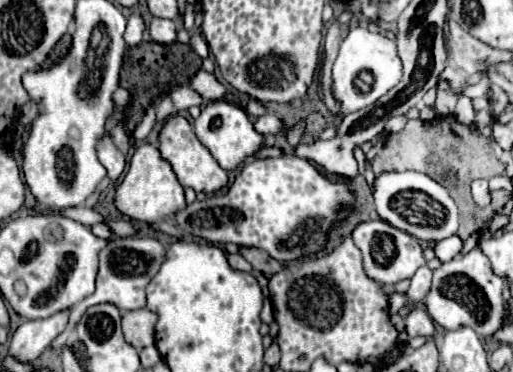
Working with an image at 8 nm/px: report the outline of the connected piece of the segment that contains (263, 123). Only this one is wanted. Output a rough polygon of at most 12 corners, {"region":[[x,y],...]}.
{"region":[[267,113],[255,121],[263,135],[279,135],[285,123]]}

